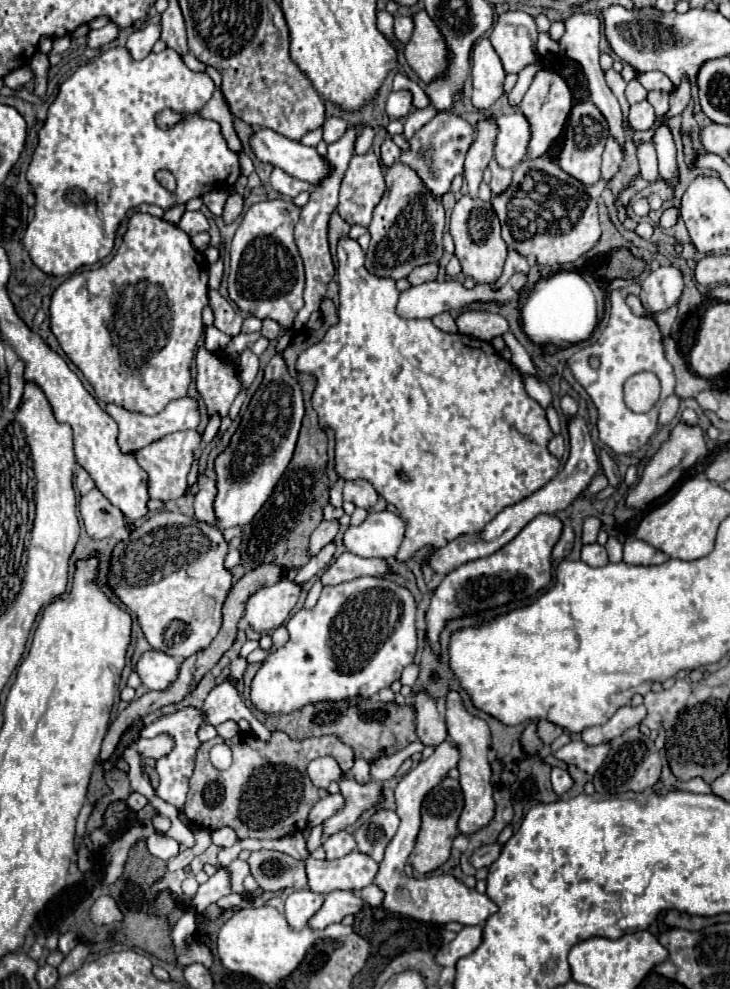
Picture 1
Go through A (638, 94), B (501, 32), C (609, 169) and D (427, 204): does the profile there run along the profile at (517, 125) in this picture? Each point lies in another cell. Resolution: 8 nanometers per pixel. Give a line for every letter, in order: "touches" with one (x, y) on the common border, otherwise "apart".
A: apart
B: apart
C: apart
D: apart

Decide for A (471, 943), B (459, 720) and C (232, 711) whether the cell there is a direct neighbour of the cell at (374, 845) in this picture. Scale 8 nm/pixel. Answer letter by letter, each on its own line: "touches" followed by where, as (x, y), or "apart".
A: apart
B: apart
C: apart

